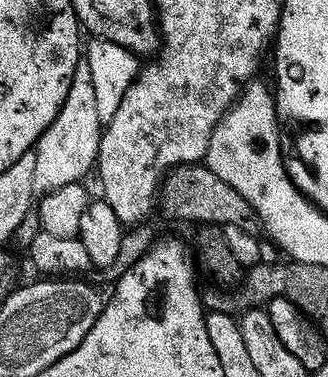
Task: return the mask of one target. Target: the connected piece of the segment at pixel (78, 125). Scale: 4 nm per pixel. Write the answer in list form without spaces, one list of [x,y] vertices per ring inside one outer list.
[[[85,58],[79,59],[73,72],[68,96],[57,113],[56,120],[38,138],[35,146],[34,175],[32,184],[36,192],[49,192],[66,184],[79,182],[95,167],[101,138],[96,96],[93,92],[92,72]]]

